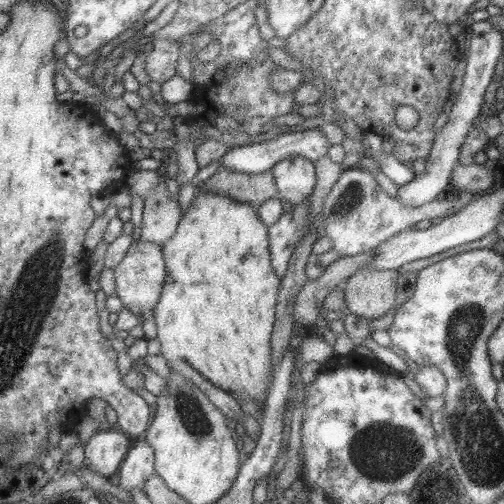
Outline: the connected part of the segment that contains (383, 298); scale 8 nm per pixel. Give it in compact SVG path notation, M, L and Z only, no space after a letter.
M357 270L342 284L349 312L372 320L384 316L395 306L398 278L397 270Z

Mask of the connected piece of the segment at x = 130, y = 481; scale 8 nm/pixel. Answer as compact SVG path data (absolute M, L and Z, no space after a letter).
M137 441L119 466L119 486L125 491L143 489L143 483L155 472L154 460L154 448L148 441Z

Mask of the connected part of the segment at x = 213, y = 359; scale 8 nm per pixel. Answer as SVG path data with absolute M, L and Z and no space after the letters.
M204 191L196 192L194 202L184 211L180 219L176 234L172 235L164 245L162 245L164 260L167 266L166 281L162 295L156 305L155 324L157 325L157 338L161 344L161 354L168 362L174 358L184 358L192 368L195 368L202 376L213 382L220 389L234 395L236 400L248 397L258 400L258 397L268 391L268 379L272 372L272 331L276 320L276 303L278 291L281 288L281 279L276 275L272 263L270 263L270 239L268 239L268 228L260 215L257 207L250 203L241 203L218 193L208 193Z

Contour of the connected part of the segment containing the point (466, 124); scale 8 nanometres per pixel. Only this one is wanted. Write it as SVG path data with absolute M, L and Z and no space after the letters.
M480 20L476 23L469 23L467 35L470 37L470 48L466 62L466 74L462 87L456 98L456 102L450 109L447 123L438 130L433 141L431 154L425 163L425 170L416 175L410 182L400 185L396 200L400 200L404 206L418 207L432 202L436 196L450 187L452 171L459 161L460 148L468 134L474 128L474 120L480 115L484 103L484 94L488 90L488 84L493 81L496 65L502 56L503 34L500 30L490 24L488 20Z

